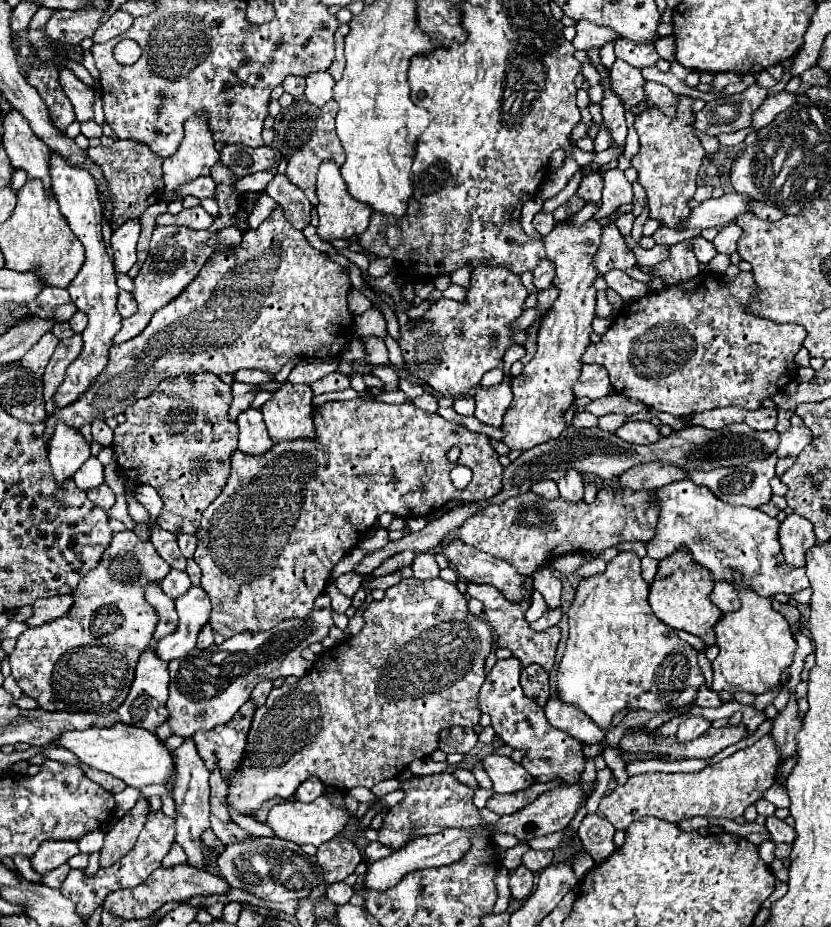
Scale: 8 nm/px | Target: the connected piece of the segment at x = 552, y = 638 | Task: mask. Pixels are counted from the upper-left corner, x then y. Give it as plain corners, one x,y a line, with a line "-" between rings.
469,584
467,588
467,594
471,598
477,598
483,602
483,614
485,614
485,620
487,624
493,628
493,634
495,634
495,644
499,648
509,648
511,654
521,662
521,666
529,666
529,664
541,664
547,672
553,668
555,664
555,650
557,650
557,644
561,640
561,632
559,632
559,626
551,626
543,632
535,632
529,622
525,620
525,612
529,608
529,600
523,600
523,602
511,602
503,596
501,590
493,588
493,586
487,586
487,584

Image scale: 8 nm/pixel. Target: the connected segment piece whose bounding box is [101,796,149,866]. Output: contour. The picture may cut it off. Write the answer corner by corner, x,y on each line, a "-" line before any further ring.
139,798
137,804
107,832
105,844
101,848
101,866
111,866
121,860
135,844
139,832
145,826
149,814
147,798

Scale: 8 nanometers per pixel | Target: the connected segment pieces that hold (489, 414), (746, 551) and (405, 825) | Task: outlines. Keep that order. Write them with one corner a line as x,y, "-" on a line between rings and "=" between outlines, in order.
503,380
499,386
489,390
477,390
475,394
475,418
487,426
499,428
505,410
513,400
509,380
=
689,478
657,488
651,502
659,508
659,522
655,536
645,544
647,556
663,560
681,544
687,544
695,562
709,568
715,580
731,580
731,572
741,570
745,584
761,596
773,598
777,592
793,594
795,590
809,586
805,568
791,568
781,556
777,518
755,508
731,506
719,500
707,486
697,486
=
449,772
405,782
401,788
405,790
405,798
389,810
379,830
377,840
385,846
393,846
395,850
403,848
411,840
413,828
417,828
417,836
425,836
425,834
441,832
443,828
479,828
485,824
479,818
479,810
473,806
473,800
471,800
473,788
461,784

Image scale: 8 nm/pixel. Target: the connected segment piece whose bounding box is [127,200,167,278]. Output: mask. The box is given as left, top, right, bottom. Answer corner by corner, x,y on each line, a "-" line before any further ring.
159,200
157,204
151,205
151,208
147,208
145,212
143,212
143,216
139,218
139,222
141,222
141,236
139,236
139,244
137,244
137,254
139,254
139,262
127,272
131,278
139,272
139,268
141,268
141,262
145,260
145,256
147,256
147,248
149,248
149,240
151,240
151,232
153,232
153,226
155,226
155,218
161,214
161,212
167,212
167,202
163,202
163,200

